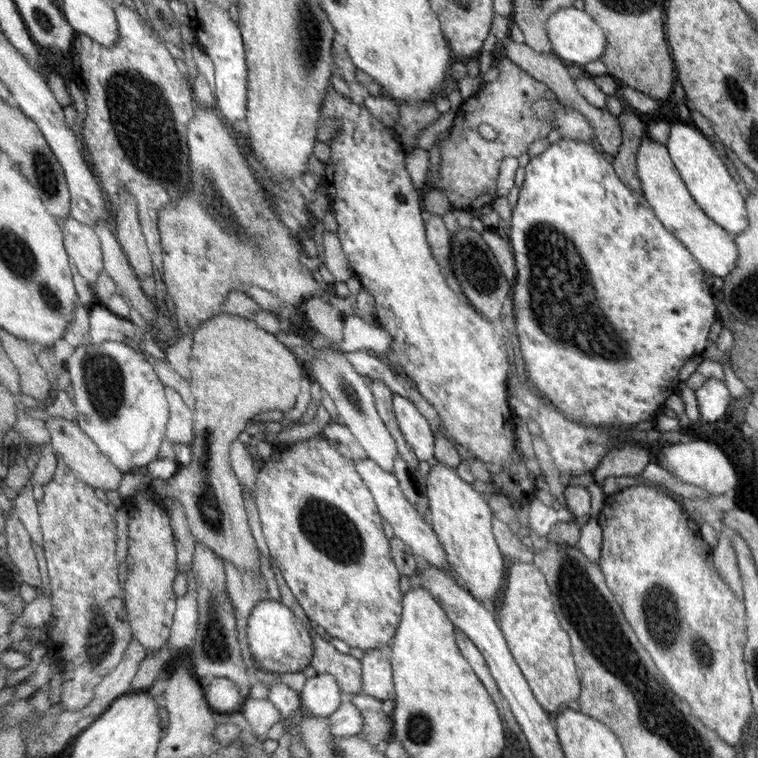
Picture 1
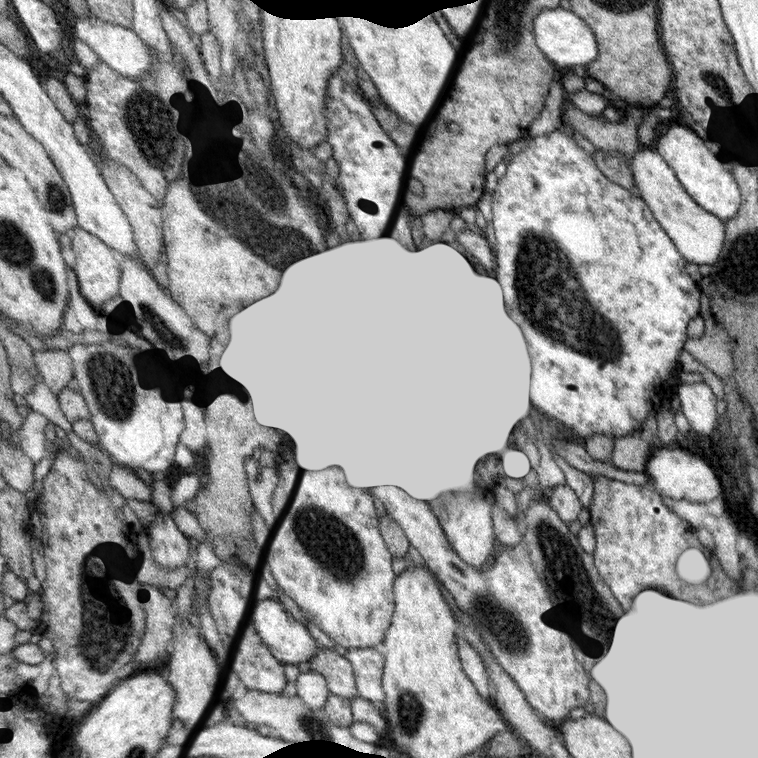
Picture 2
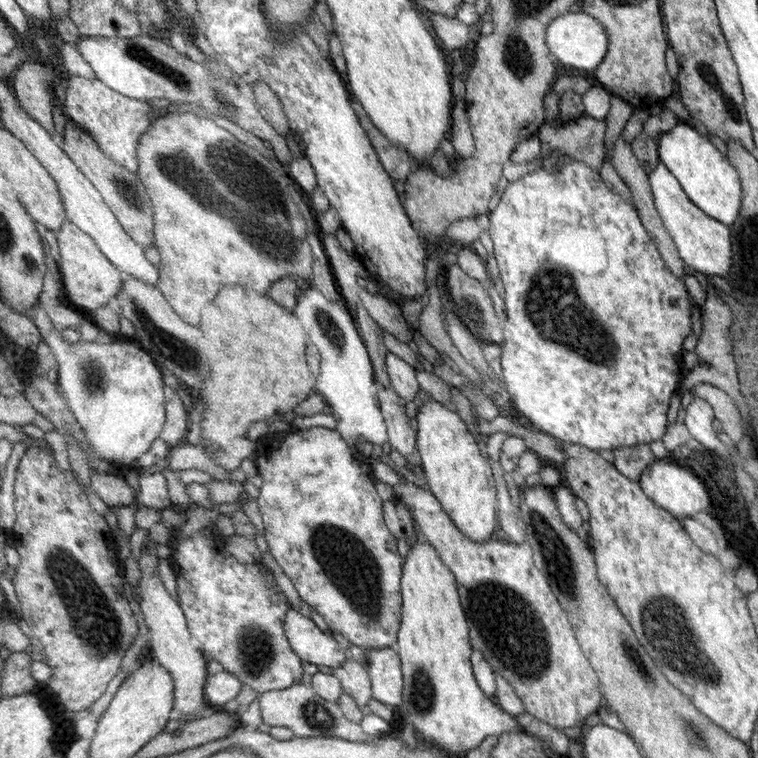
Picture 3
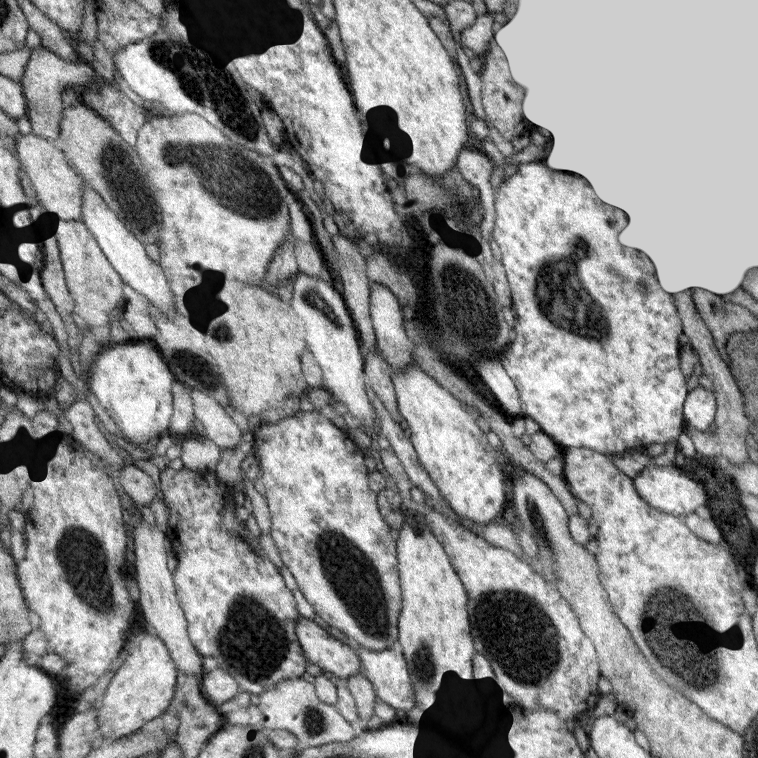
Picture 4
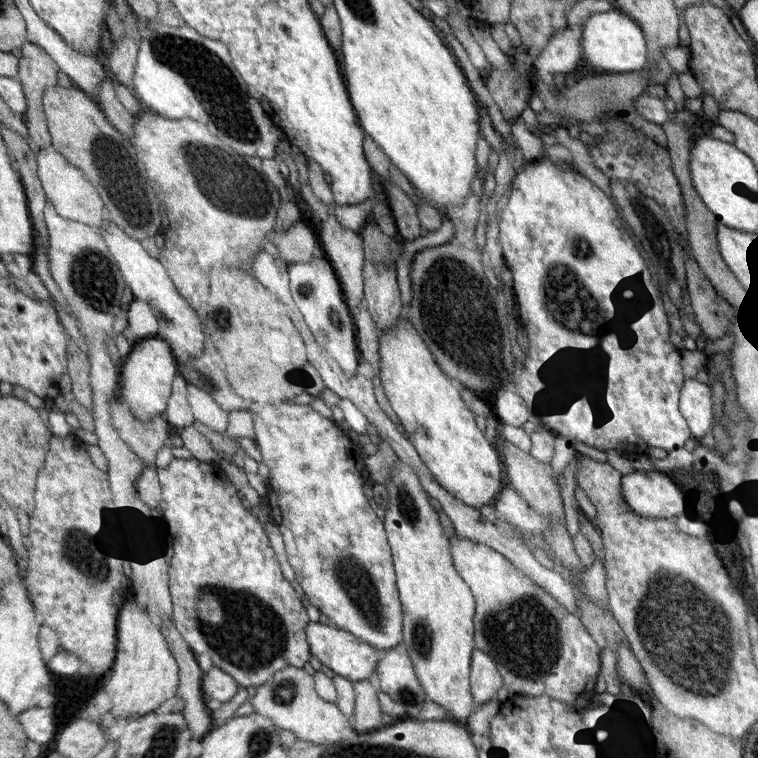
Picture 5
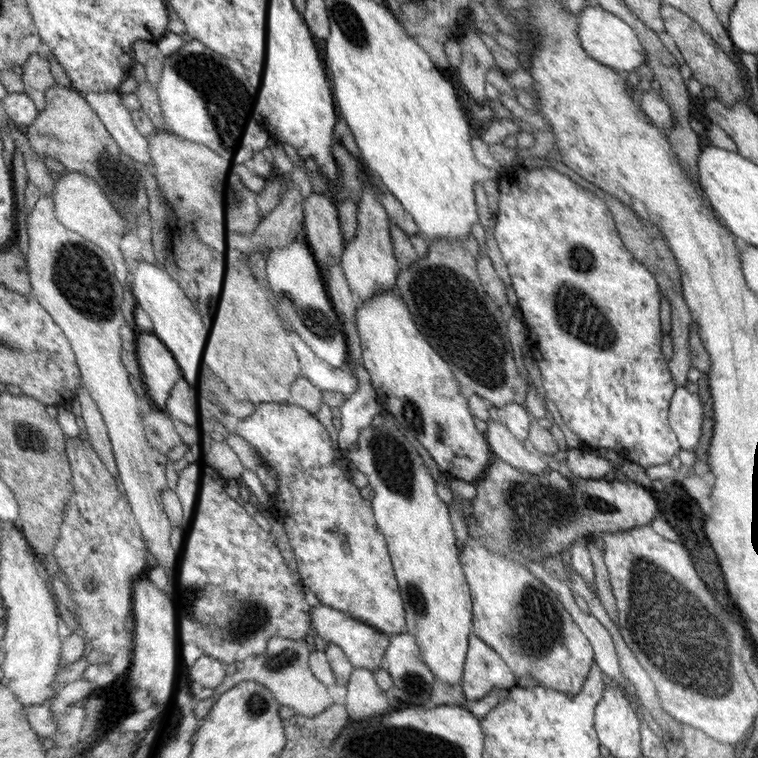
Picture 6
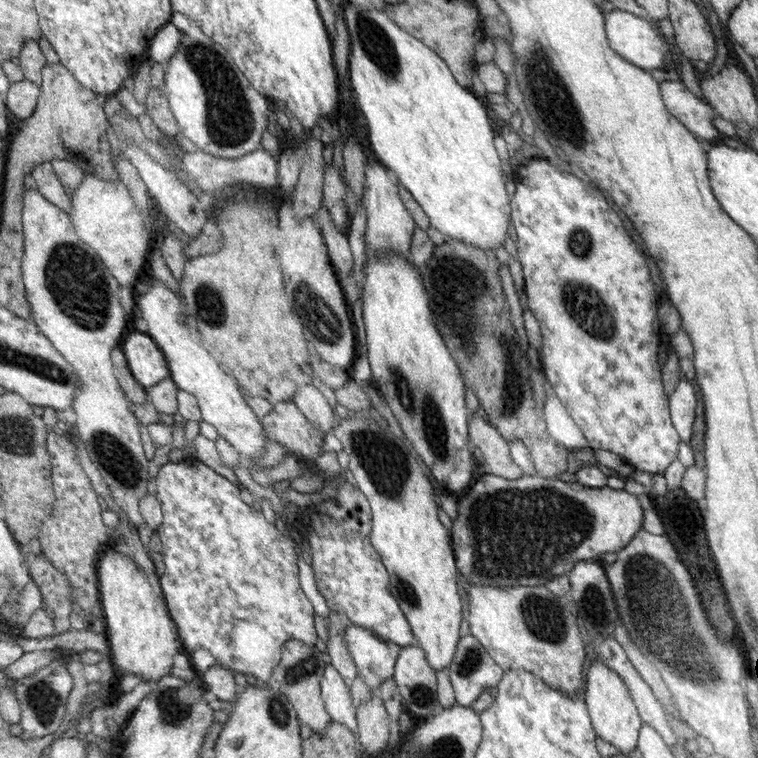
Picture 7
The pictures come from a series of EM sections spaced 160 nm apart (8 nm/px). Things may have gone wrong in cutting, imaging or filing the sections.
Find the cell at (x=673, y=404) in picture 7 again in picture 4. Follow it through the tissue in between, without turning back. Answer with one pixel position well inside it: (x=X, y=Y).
(x=699, y=409)

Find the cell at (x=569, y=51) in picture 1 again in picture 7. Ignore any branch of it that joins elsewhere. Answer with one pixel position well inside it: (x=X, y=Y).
(x=632, y=38)

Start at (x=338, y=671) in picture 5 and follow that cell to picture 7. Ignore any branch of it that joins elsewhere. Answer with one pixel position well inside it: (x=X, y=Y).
(x=376, y=659)

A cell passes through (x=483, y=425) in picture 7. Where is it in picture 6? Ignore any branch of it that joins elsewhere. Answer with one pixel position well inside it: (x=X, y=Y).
(x=506, y=448)

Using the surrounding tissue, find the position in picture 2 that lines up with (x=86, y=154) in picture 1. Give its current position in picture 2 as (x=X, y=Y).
(x=94, y=167)

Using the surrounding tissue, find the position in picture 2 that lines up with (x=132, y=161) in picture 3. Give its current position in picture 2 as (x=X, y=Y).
(x=148, y=163)

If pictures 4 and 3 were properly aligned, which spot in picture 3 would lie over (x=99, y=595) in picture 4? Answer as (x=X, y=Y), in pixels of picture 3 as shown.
(x=94, y=606)

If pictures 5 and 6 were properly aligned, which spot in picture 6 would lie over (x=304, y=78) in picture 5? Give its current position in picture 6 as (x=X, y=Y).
(x=292, y=84)

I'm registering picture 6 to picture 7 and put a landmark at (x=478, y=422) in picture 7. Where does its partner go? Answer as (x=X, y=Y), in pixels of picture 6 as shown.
(x=478, y=408)

